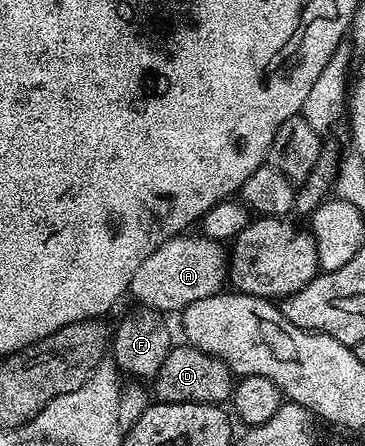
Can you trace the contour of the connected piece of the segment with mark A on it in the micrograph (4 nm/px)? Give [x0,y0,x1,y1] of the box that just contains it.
[128,236,228,312]

